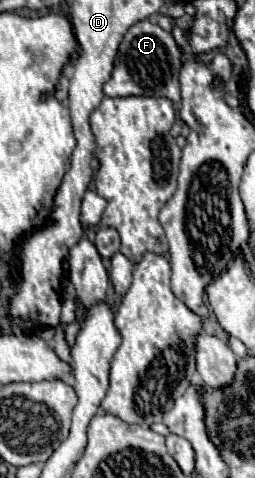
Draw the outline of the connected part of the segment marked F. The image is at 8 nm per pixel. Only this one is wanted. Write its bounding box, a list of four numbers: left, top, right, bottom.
[103,20,183,104]

